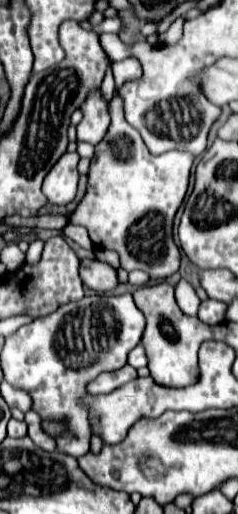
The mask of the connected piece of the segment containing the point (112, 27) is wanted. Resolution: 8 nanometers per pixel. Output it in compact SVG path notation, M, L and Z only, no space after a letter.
M115 17L115 19L103 19L101 25L93 27L93 31L99 33L99 35L103 35L103 33L119 33L119 29L121 29L121 19L119 17Z

